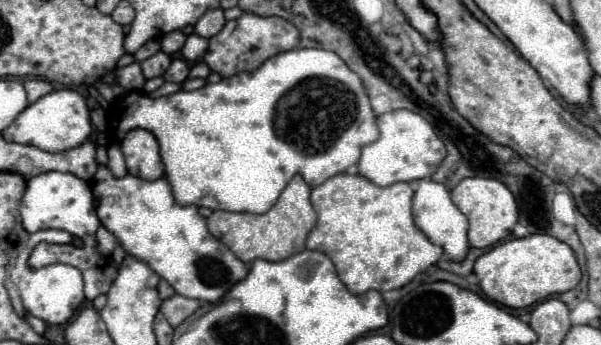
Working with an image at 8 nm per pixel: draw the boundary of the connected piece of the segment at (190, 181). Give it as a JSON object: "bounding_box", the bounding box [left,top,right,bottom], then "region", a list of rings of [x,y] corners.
{"bounding_box":[110,47,378,213],"region":[[[316,47],[284,51],[264,61],[252,73],[238,73],[218,83],[206,83],[196,91],[178,91],[156,99],[132,91],[112,113],[110,131],[120,141],[124,133],[138,127],[156,135],[166,177],[180,205],[246,213],[266,213],[294,175],[300,175],[310,187],[316,187],[344,173],[350,165],[358,163],[362,147],[378,137],[376,115],[362,79],[334,51]]]}

